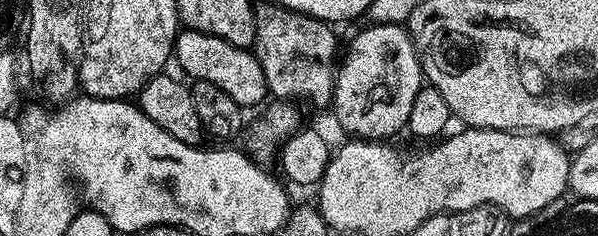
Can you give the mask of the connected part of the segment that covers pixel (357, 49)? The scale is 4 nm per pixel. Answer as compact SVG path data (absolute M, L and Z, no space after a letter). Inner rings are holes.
M377 22L365 28L349 44L349 53L344 53L340 61L337 86L333 92L332 105L337 108L337 120L357 138L391 138L409 122L411 106L415 106L415 96L423 86L423 67L417 45L412 35L404 27L393 22Z

